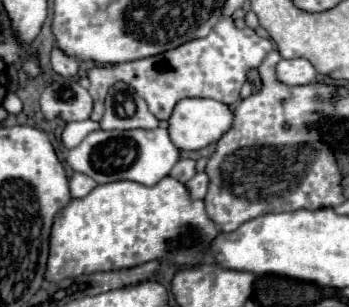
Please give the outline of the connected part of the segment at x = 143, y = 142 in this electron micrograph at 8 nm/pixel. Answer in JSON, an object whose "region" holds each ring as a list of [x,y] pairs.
{"region":[[[162,127],[156,129],[132,129],[132,131],[94,131],[80,145],[68,151],[66,163],[96,183],[112,183],[118,179],[136,181],[142,185],[156,185],[178,161],[178,149]]]}

